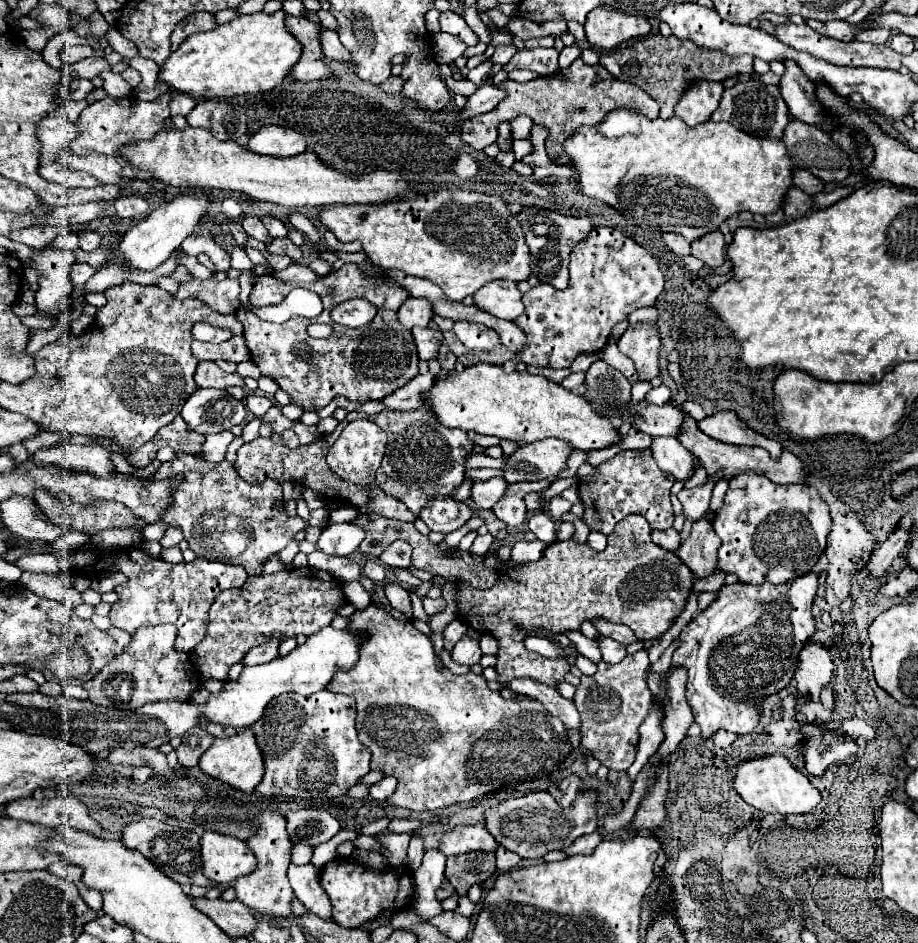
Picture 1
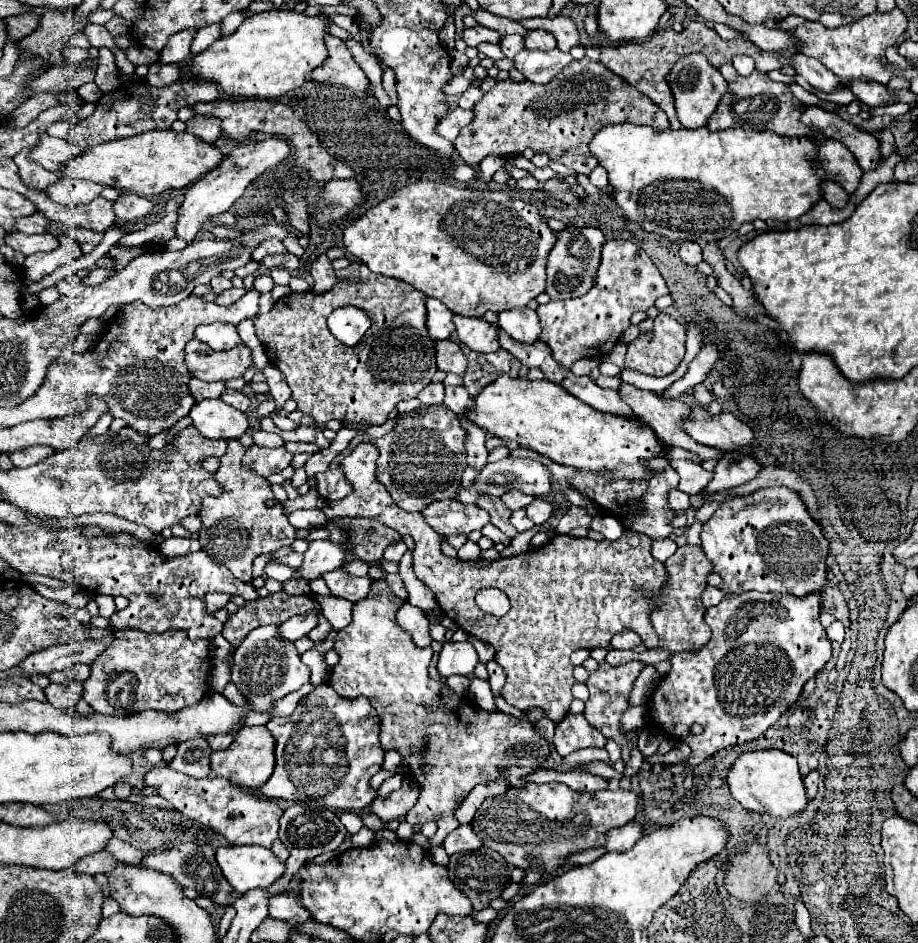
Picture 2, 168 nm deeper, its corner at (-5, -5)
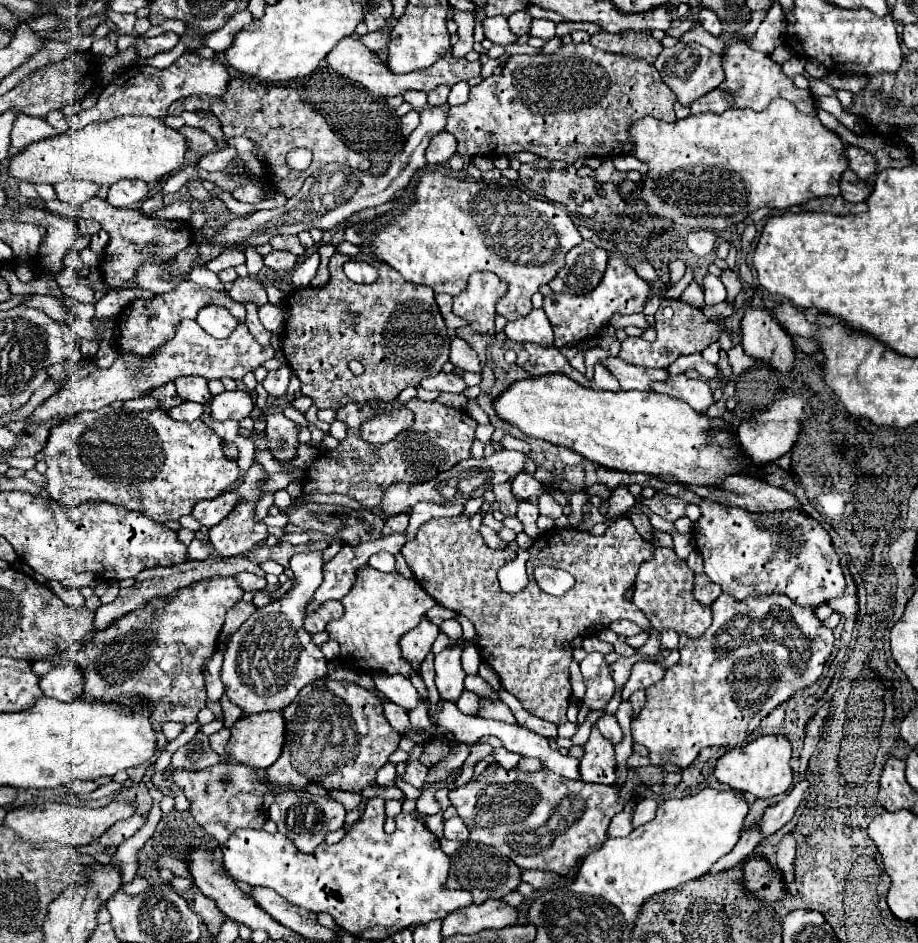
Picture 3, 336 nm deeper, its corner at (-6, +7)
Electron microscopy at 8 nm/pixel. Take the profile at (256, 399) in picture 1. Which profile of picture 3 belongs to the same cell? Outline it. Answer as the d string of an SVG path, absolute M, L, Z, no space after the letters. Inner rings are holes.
M283 365L275 371L269 371L269 375L263 381L263 387L271 397L283 397L287 393L289 379L291 379L291 369L287 365Z

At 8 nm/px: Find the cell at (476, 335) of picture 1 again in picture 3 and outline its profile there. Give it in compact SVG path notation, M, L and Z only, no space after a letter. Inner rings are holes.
M473 273L467 289L455 297L453 313L467 321L477 333L493 335L495 331L495 303L505 289L505 283L495 273Z

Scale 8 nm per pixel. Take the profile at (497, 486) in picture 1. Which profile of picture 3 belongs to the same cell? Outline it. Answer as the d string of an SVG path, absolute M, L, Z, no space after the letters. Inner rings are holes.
M519 473L511 483L511 491L517 499L529 499L529 497L545 493L547 489L531 473Z

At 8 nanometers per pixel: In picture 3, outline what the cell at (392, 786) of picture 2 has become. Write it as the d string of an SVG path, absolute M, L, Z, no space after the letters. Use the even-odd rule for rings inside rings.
M387 763L385 767L379 769L379 773L377 773L377 783L379 783L379 785L393 785L393 781L395 781L395 765Z

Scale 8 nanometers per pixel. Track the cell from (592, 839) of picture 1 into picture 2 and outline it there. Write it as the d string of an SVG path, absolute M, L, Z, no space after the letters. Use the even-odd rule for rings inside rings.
M630 821L620 829L612 829L612 833L608 833L608 841L604 843L604 847L608 851L626 851L634 847L642 835L644 835L644 827L636 821Z

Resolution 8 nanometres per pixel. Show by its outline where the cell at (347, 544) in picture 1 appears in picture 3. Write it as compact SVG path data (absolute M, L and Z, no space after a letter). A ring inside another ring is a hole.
M321 551L293 555L291 571L295 583L289 589L287 599L279 599L267 607L257 609L229 639L221 679L225 683L227 697L247 715L261 711L281 711L307 683L325 675L327 659L321 649L311 643L311 635L303 629L303 611L323 581L323 563Z

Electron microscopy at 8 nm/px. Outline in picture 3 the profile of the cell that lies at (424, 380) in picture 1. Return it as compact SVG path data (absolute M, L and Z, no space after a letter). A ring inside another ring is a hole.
M437 373L435 377L429 377L425 381L421 381L421 387L423 389L429 389L429 391L449 391L449 393L461 393L467 385L461 377L453 375L453 373Z

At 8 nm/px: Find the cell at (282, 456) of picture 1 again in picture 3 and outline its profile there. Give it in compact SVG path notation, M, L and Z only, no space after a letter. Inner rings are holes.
M413 399L407 403L413 413L413 427L395 437L385 445L369 445L361 439L361 425L385 408L373 408L369 403L349 403L337 409L336 419L347 426L347 437L329 453L317 457L305 475L303 491L311 493L341 493L359 501L363 507L371 509L381 503L385 489L393 483L417 483L437 477L439 469L449 471L463 459L469 459L469 449L475 439L477 421L471 419L463 409L451 409L435 401Z

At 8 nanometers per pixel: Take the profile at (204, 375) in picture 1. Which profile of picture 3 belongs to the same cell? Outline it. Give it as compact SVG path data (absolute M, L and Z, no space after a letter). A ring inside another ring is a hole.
M179 377L175 381L177 393L187 401L197 401L197 403L207 403L211 397L211 391L207 387L207 381L203 377Z

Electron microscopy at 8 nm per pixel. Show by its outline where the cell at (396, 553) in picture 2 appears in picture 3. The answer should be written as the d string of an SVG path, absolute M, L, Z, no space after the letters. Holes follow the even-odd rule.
M395 515L391 519L387 519L385 527L383 527L383 535L393 535L393 533L403 533L407 529L409 523L409 515Z

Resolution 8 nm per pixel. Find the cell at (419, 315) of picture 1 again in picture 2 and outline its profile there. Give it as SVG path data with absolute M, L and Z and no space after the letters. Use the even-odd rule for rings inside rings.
M428 297L426 299L426 307L428 307L428 331L430 337L436 341L442 339L450 339L450 335L456 331L454 323L452 323L452 311L438 299Z

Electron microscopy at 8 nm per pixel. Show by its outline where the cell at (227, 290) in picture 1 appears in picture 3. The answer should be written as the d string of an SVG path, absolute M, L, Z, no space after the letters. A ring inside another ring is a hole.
M239 277L233 281L233 287L229 291L229 297L239 301L239 303L255 303L257 306L263 306L268 303L268 297L265 289L261 285L257 285L253 279L249 277Z

